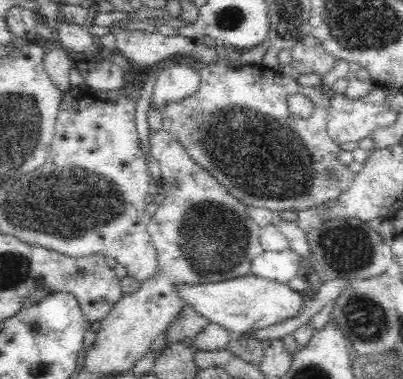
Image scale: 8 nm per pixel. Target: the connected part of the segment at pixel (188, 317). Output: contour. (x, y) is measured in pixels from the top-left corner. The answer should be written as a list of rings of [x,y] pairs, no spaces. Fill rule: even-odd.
[[[184,305],[184,307],[178,312],[177,317],[172,321],[172,324],[168,327],[168,330],[164,333],[166,337],[166,345],[162,347],[162,349],[158,349],[156,351],[156,357],[154,357],[154,361],[158,359],[158,357],[162,357],[162,353],[164,353],[164,349],[167,349],[172,344],[175,344],[176,342],[184,342],[188,341],[190,339],[195,338],[195,336],[202,331],[202,329],[206,328],[206,325],[208,325],[209,320],[206,317],[203,317],[203,315],[200,315],[198,311],[196,311],[192,306]]]

